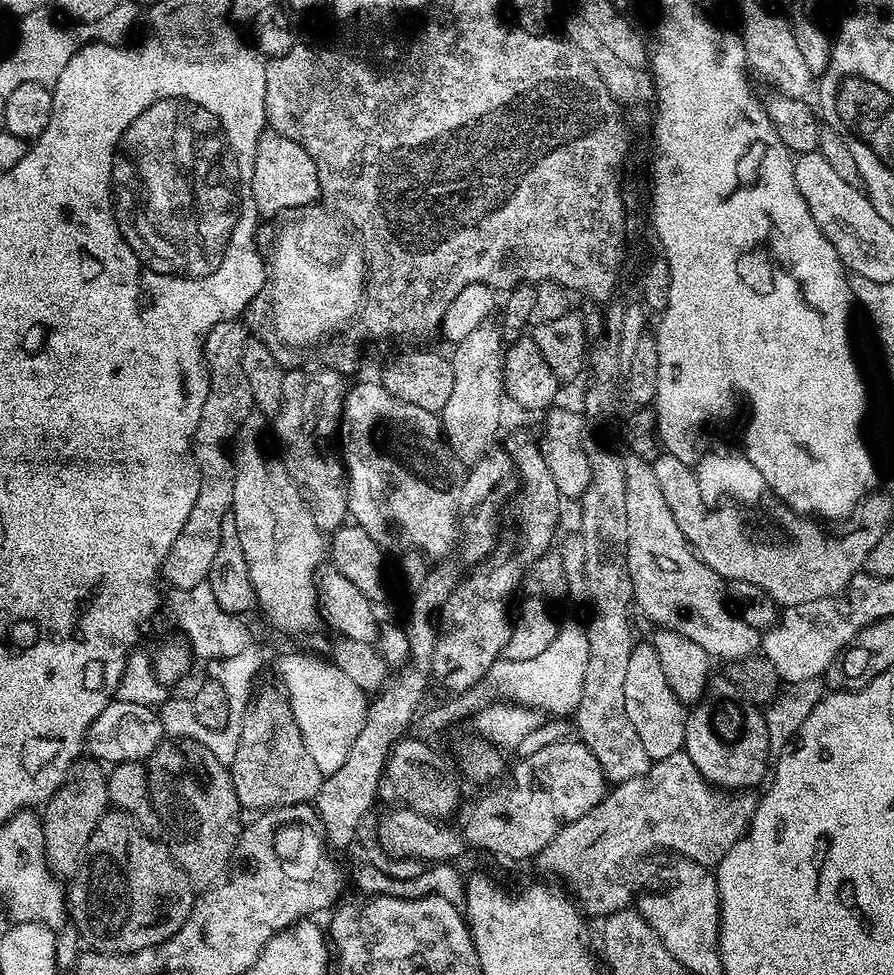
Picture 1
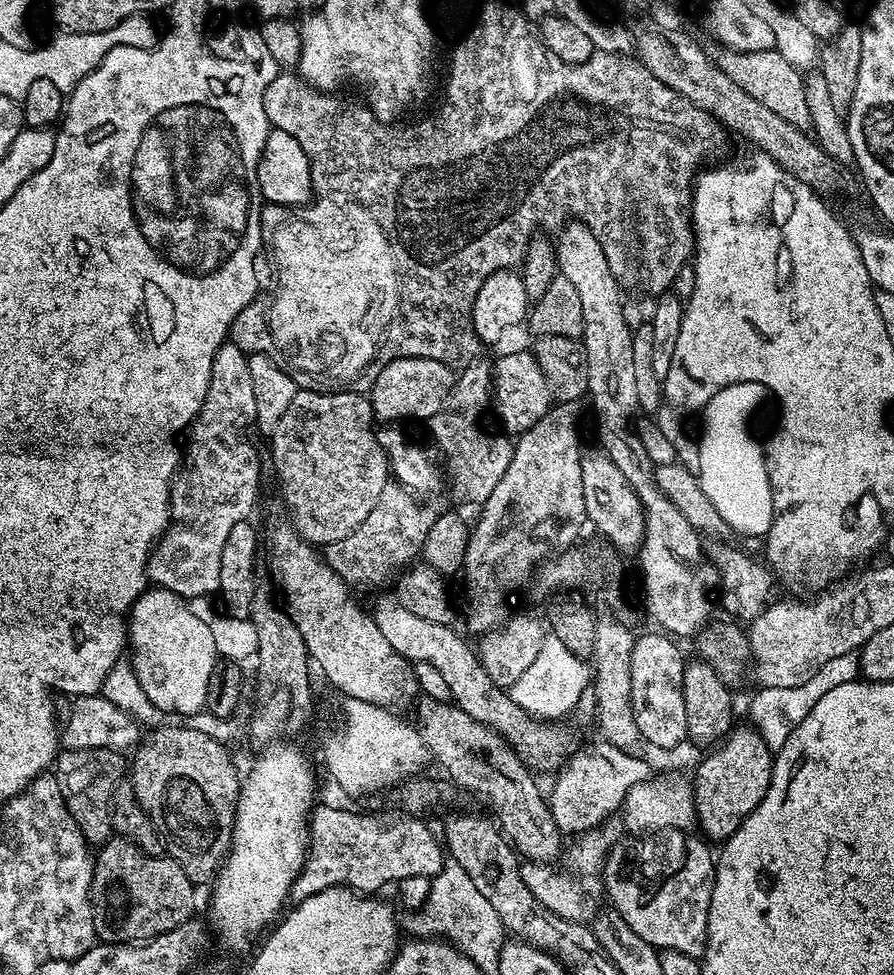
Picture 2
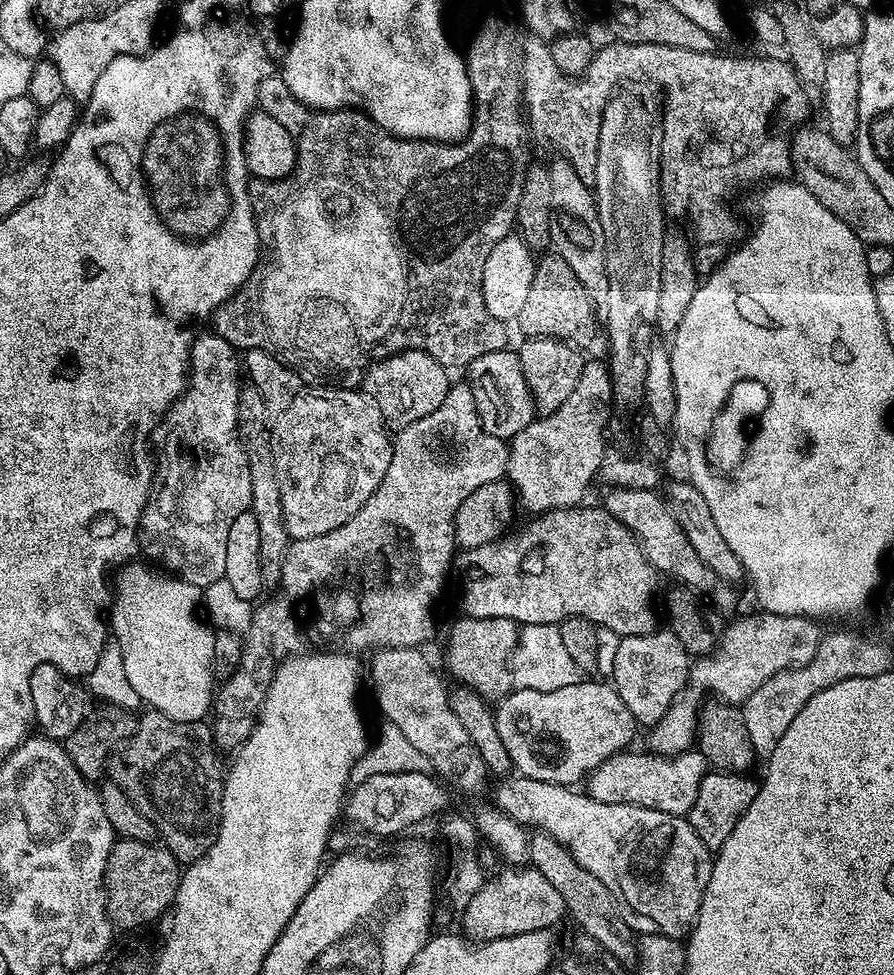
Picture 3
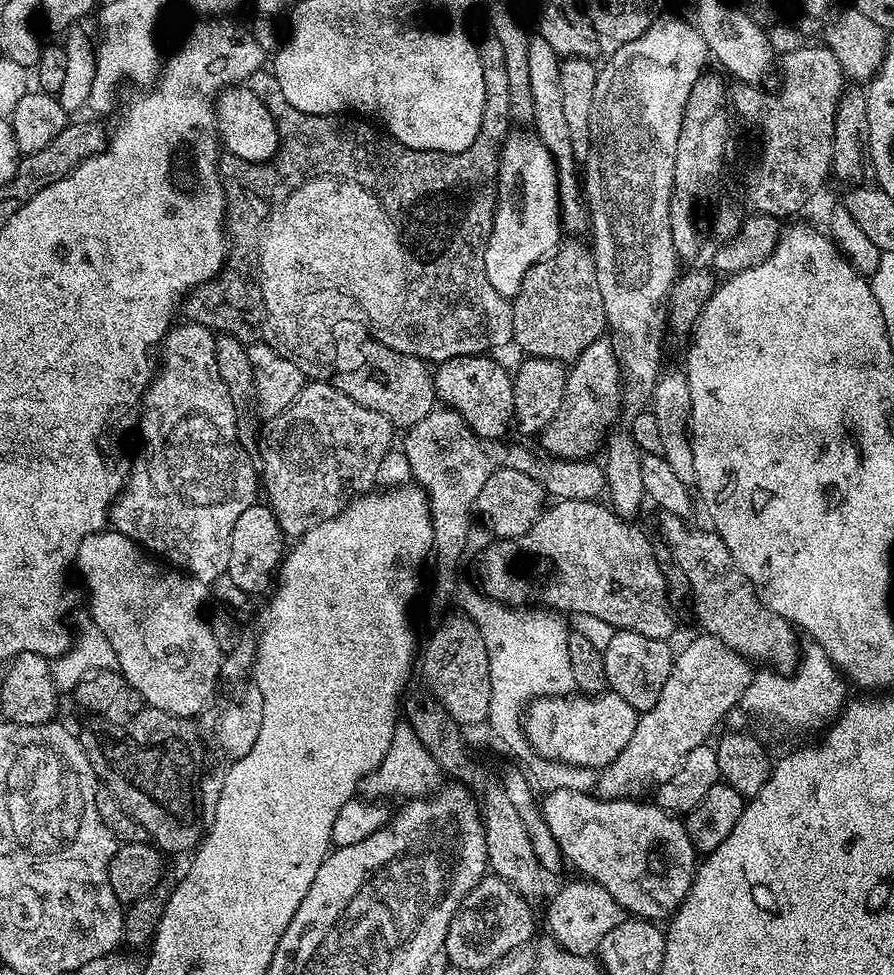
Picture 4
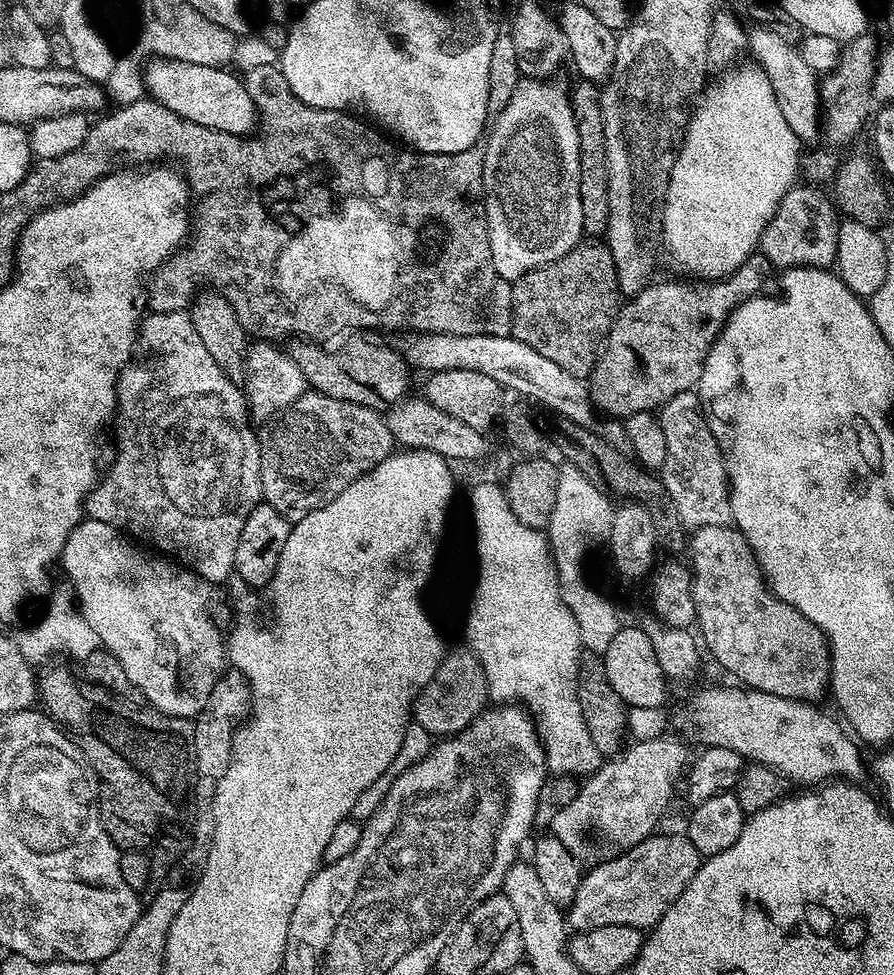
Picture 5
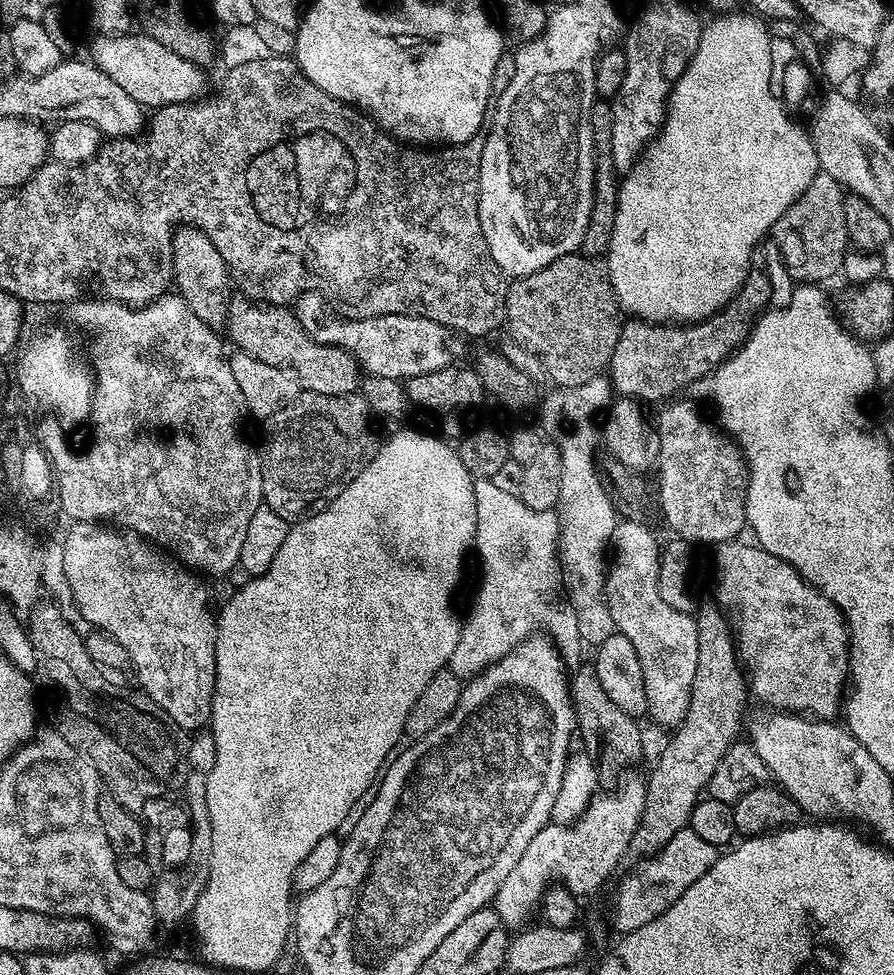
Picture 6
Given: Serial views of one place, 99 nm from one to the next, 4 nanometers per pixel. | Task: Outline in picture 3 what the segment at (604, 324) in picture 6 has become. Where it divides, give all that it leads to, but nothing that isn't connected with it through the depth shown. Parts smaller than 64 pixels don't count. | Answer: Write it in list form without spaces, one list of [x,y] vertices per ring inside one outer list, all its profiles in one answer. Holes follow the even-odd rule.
[[[559,254],[541,259],[536,265],[534,282],[530,286],[530,298],[526,298],[526,306],[522,306],[518,317],[518,325],[528,338],[549,336],[555,340],[567,340],[573,345],[583,345],[583,340],[596,328],[596,308],[592,305],[593,293],[574,274],[574,270],[563,260]]]

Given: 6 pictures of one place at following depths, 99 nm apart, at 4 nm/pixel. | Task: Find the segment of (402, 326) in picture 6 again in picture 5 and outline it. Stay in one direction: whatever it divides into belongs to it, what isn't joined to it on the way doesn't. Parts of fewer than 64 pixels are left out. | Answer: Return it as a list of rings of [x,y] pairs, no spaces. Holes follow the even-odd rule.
[[[418,332],[415,334],[408,334],[403,337],[405,340],[398,344],[398,351],[407,362],[409,369],[416,370],[421,368],[424,374],[431,374],[433,372],[441,372],[446,369],[464,369],[477,370],[480,374],[489,375],[498,382],[500,386],[507,391],[518,392],[526,397],[525,399],[538,400],[542,405],[554,410],[554,414],[559,417],[572,420],[578,426],[590,430],[592,434],[600,437],[601,440],[613,446],[620,453],[633,457],[633,447],[631,445],[630,436],[626,434],[624,423],[621,419],[613,419],[612,424],[606,424],[599,420],[601,417],[597,412],[595,404],[592,402],[591,396],[588,392],[587,383],[576,375],[570,374],[568,370],[563,370],[562,366],[555,365],[553,361],[538,354],[533,347],[528,343],[522,342],[520,339],[512,336],[500,335],[442,335],[430,334],[429,332]]]

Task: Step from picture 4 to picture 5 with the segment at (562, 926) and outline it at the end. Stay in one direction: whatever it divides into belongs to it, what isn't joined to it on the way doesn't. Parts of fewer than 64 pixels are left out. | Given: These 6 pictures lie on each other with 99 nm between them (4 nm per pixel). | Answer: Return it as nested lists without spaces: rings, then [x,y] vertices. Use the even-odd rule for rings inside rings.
[[[653,834],[633,848],[621,851],[613,860],[596,864],[580,877],[580,885],[571,905],[566,909],[566,924],[576,932],[589,932],[598,926],[634,926],[641,930],[651,930],[662,918],[662,914],[686,890],[690,878],[700,869],[702,857],[688,840],[687,835],[660,836]]]

